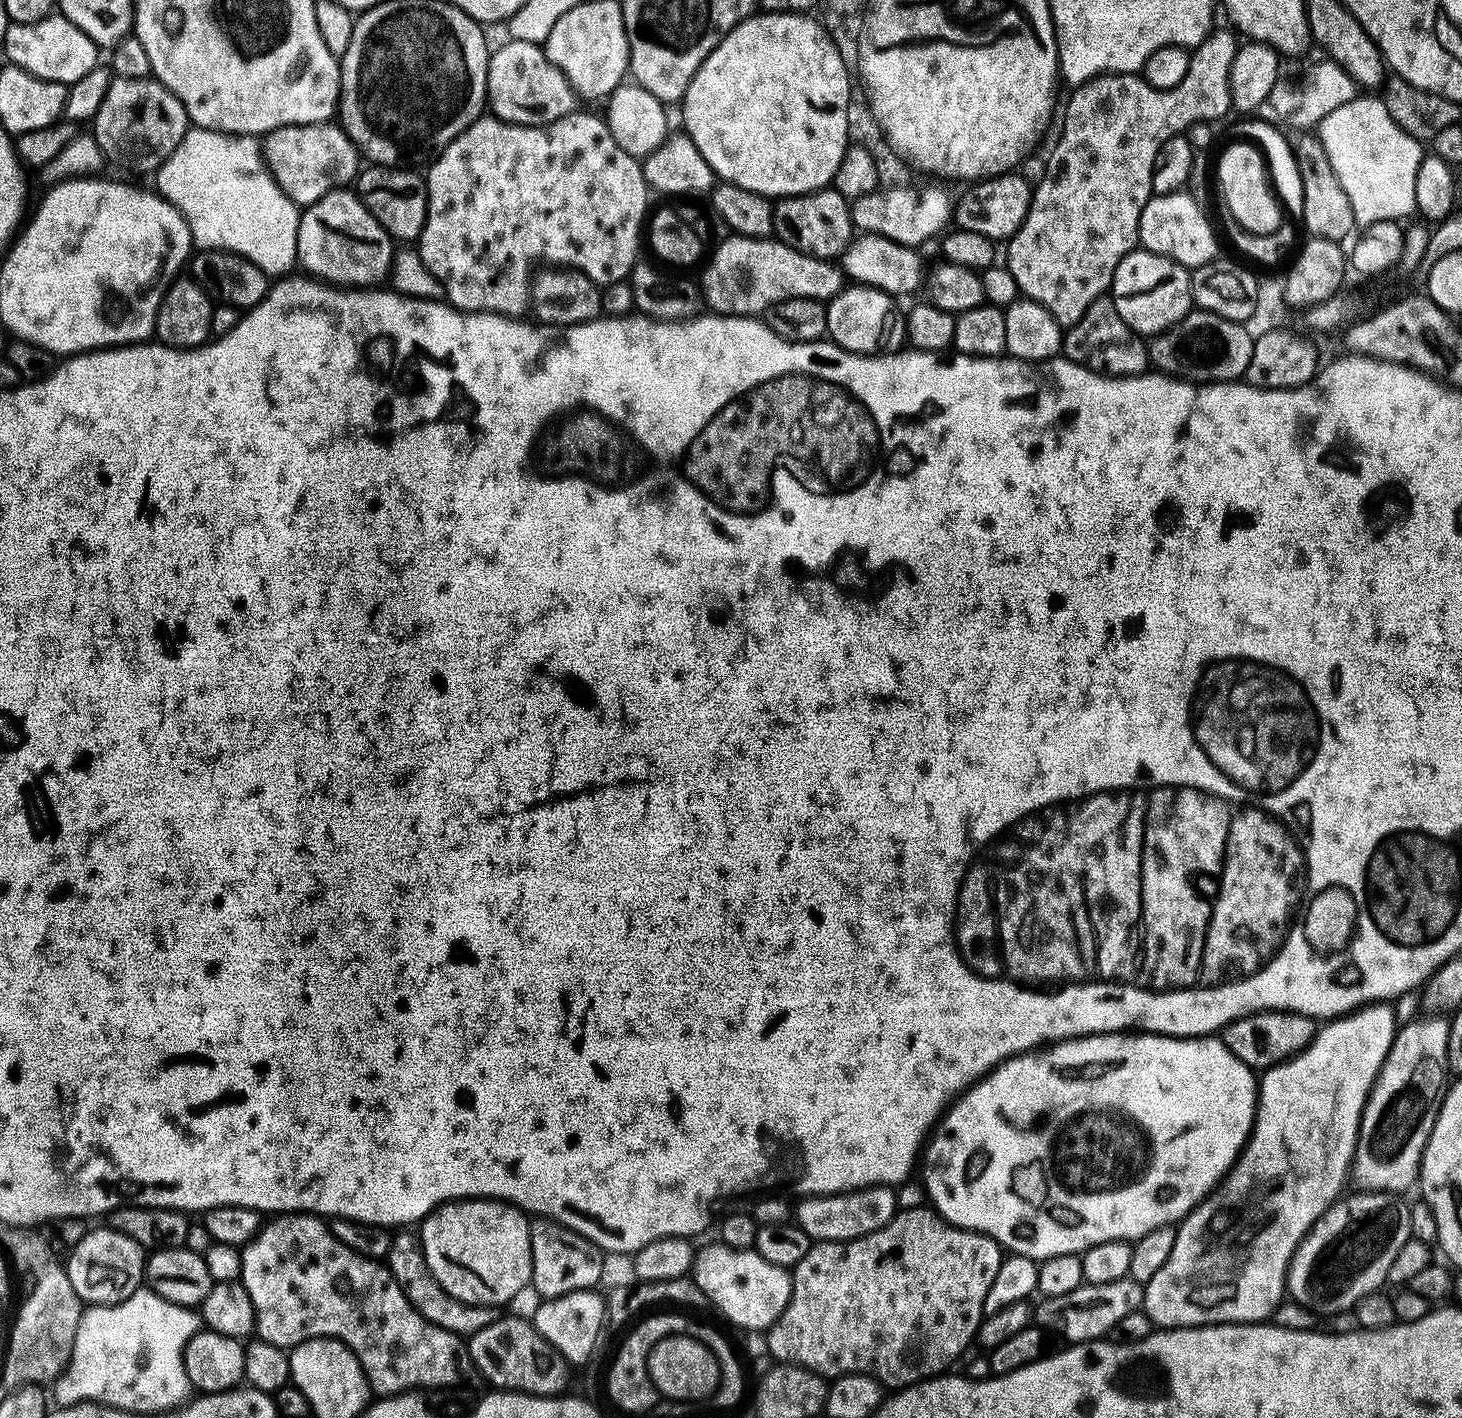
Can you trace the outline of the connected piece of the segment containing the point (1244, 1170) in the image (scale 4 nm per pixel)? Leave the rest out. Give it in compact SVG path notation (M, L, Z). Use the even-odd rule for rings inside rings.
M1384 1002L1361 1006L1339 1018L1329 1019L1325 1024L1328 1025L1325 1028L1323 1025L1302 1051L1289 1059L1281 1060L1278 1064L1273 1064L1270 1068L1263 1069L1258 1080L1256 1116L1252 1120L1252 1130L1248 1134L1248 1141L1236 1158L1236 1163L1229 1168L1224 1179L1183 1220L1179 1221L1174 1238L1174 1250L1170 1250L1170 1258L1166 1258L1162 1270L1158 1270L1158 1274L1154 1274L1154 1278L1150 1278L1150 1282L1144 1285L1142 1308L1152 1319L1153 1325L1167 1330L1199 1328L1205 1324L1254 1324L1267 1321L1285 1299L1288 1265L1292 1263L1296 1247L1312 1225L1320 1219L1322 1213L1336 1203L1341 1195L1340 1187L1343 1186L1344 1179L1349 1179L1352 1158L1356 1155L1356 1137L1360 1134L1360 1116L1364 1113L1364 1103L1368 1101L1368 1093L1372 1090L1376 1075L1380 1073L1380 1067L1384 1065L1384 1059L1392 1051L1392 1039L1396 1037L1398 1031L1393 1009Z

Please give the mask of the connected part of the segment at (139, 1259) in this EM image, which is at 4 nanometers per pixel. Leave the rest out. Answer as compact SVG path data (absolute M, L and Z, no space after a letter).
M107 1226L93 1227L66 1256L70 1286L88 1306L120 1304L145 1283L146 1249Z

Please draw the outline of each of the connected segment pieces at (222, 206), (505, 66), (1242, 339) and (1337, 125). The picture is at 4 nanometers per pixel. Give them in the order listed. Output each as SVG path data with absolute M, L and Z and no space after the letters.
M189 127L182 142L170 158L154 173L155 191L169 200L188 222L192 243L200 250L237 252L267 272L269 277L280 278L297 263L296 239L301 209L276 185L268 171L262 144L252 134L225 134L208 128Z
M509 39L488 58L487 107L491 115L507 124L543 126L577 111L578 95L562 70L548 61L539 44Z
M1193 310L1179 322L1172 325L1166 332L1157 332L1151 337L1147 345L1148 359L1153 369L1159 370L1163 375L1171 376L1178 380L1195 382L1197 385L1211 384L1213 382L1236 382L1241 379L1250 366L1252 353L1253 333L1248 333L1243 323L1227 320L1213 312Z
M1357 96L1317 125L1316 135L1326 150L1334 174L1342 183L1354 210L1357 227L1376 221L1401 221L1416 212L1415 179L1420 175L1423 143L1406 134L1390 117L1381 97Z

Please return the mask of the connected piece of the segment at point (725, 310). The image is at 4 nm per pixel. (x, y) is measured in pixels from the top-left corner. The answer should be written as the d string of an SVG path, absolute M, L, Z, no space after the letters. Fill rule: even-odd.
M729 235L729 240L724 240L716 248L716 253L712 256L712 261L708 264L708 269L704 272L704 280L702 279L702 291L707 307L713 313L721 316L746 316L749 318L759 317L761 314L768 311L772 305L782 302L786 298L814 298L815 300L823 300L825 302L837 296L846 287L846 277L839 267L835 268L835 263L832 260L820 260L817 256L807 256L805 252L800 252L797 248L790 247L789 244L780 243L779 239L769 238L766 240L752 240L748 236Z

